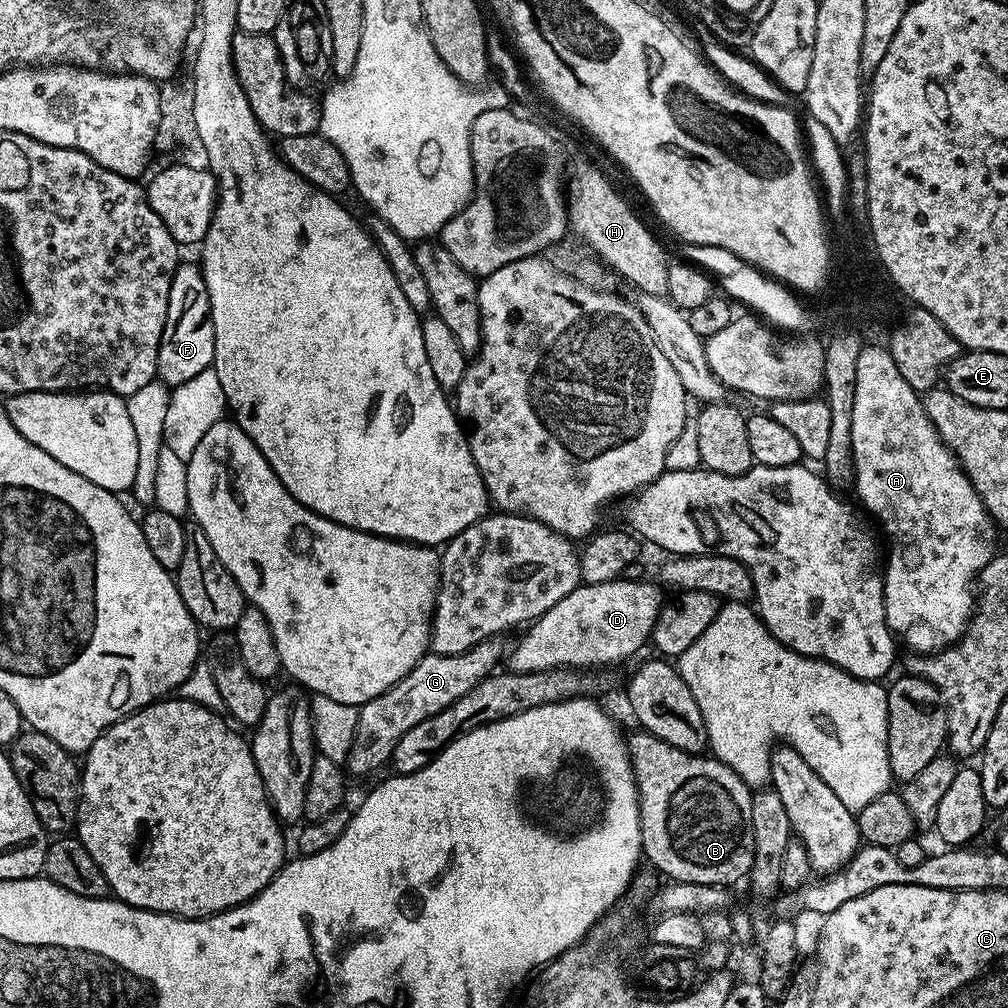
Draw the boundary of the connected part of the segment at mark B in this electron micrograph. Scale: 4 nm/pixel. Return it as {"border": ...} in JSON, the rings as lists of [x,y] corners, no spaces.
{"border":[[[636,730],[633,736],[629,735],[626,743],[628,745],[628,755],[632,757],[632,773],[636,776],[636,793],[640,795],[640,833],[644,843],[643,859],[647,863],[649,860],[653,864],[649,865],[661,877],[672,882],[733,886],[732,884],[738,883],[739,880],[743,881],[754,862],[754,830],[750,830],[750,802],[752,801],[753,789],[749,788],[746,782],[742,782],[742,778],[738,778],[738,774],[734,774],[734,770],[730,770],[730,766],[726,766],[711,754],[697,754],[686,750],[678,750],[643,730]]]}

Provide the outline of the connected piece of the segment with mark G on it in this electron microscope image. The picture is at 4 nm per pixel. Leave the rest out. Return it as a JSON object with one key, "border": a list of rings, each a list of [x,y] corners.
{"border":[[[500,638],[483,640],[462,654],[423,656],[406,678],[390,686],[390,690],[378,694],[378,698],[359,705],[358,730],[346,761],[347,771],[356,776],[368,776],[383,764],[385,767],[391,761],[394,746],[398,746],[398,738],[402,738],[406,730],[418,726],[418,722],[426,722],[426,718],[434,718],[438,710],[446,710],[446,706],[458,702],[462,694],[470,694],[478,682],[501,667],[506,656],[502,641]]]}

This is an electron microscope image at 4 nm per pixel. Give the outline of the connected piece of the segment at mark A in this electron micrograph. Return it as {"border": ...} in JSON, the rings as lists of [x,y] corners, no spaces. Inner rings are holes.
{"border":[[[868,346],[861,347],[858,354],[858,382],[854,386],[854,418],[852,419],[852,425],[850,426],[850,438],[852,439],[852,461],[854,462],[854,489],[856,488],[856,496],[861,500],[863,511],[865,513],[877,516],[878,519],[884,520],[884,528],[888,531],[888,540],[892,545],[887,545],[886,548],[886,563],[884,565],[884,617],[888,623],[889,628],[893,633],[899,634],[900,632],[904,636],[908,636],[908,644],[913,649],[911,650],[916,654],[931,654],[939,652],[942,648],[947,648],[949,644],[955,644],[965,632],[968,631],[968,621],[972,619],[974,611],[974,581],[979,577],[980,572],[991,562],[994,555],[994,549],[992,549],[992,527],[994,527],[994,521],[988,514],[988,509],[984,507],[984,502],[978,493],[974,490],[974,486],[970,482],[970,478],[964,472],[964,469],[960,467],[960,461],[957,460],[956,455],[951,452],[950,449],[944,445],[944,440],[938,434],[938,430],[934,426],[934,422],[930,422],[930,418],[926,414],[924,409],[924,401],[921,393],[915,392],[910,386],[910,382],[906,382],[906,378],[902,378],[902,374],[898,371],[898,366],[894,362],[892,353],[880,348],[868,348]]]}

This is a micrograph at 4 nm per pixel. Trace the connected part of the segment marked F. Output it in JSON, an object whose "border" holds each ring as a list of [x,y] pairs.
{"border":[[[177,263],[170,282],[170,302],[166,310],[166,322],[158,346],[156,375],[169,386],[190,382],[194,374],[213,367],[214,326],[210,310],[210,294],[206,290],[204,269],[199,263]]]}

